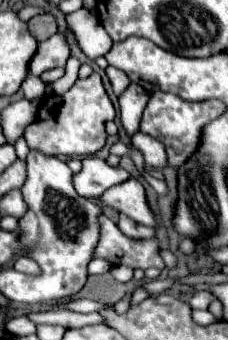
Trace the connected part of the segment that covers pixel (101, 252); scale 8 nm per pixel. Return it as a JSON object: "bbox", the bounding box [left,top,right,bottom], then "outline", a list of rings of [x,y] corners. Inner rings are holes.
{"bbox":[96,218,164,268],"outline":[[[100,218],[102,232],[100,232],[100,246],[96,248],[96,258],[108,258],[114,266],[126,264],[130,268],[150,268],[150,254],[152,266],[164,268],[164,260],[160,256],[158,238],[148,240],[134,240],[120,232],[120,228],[110,218]]]}

